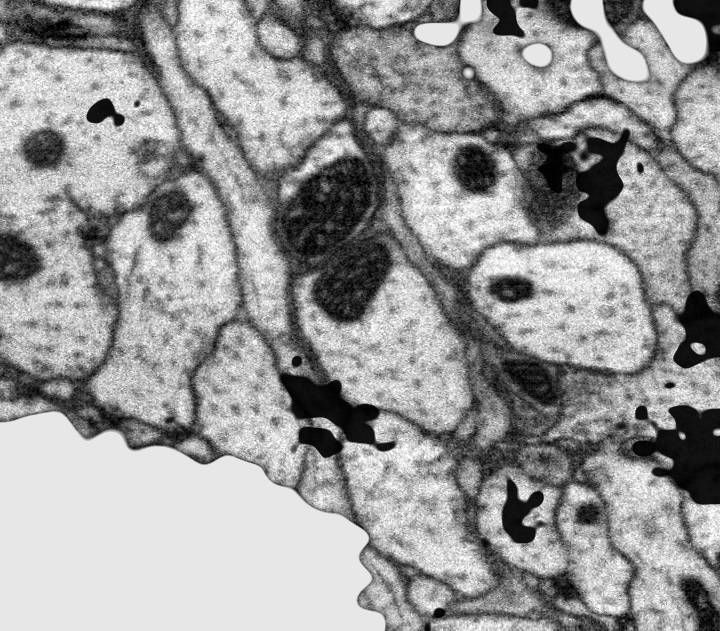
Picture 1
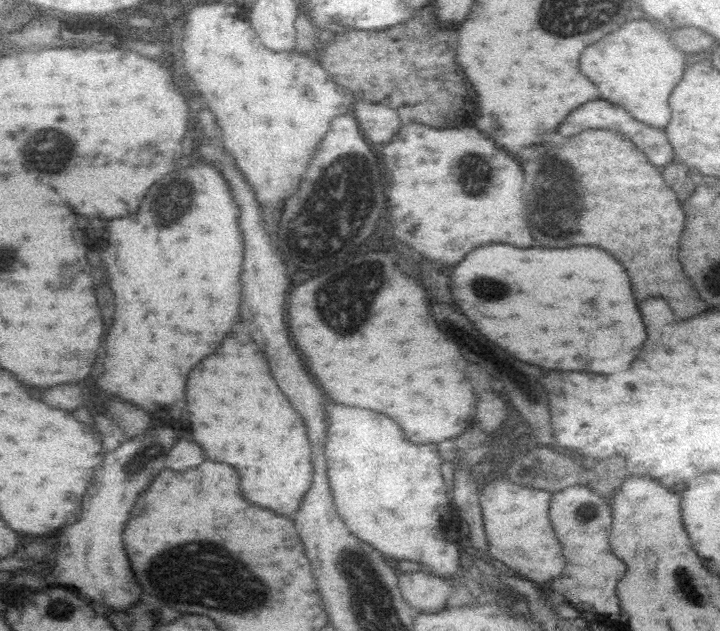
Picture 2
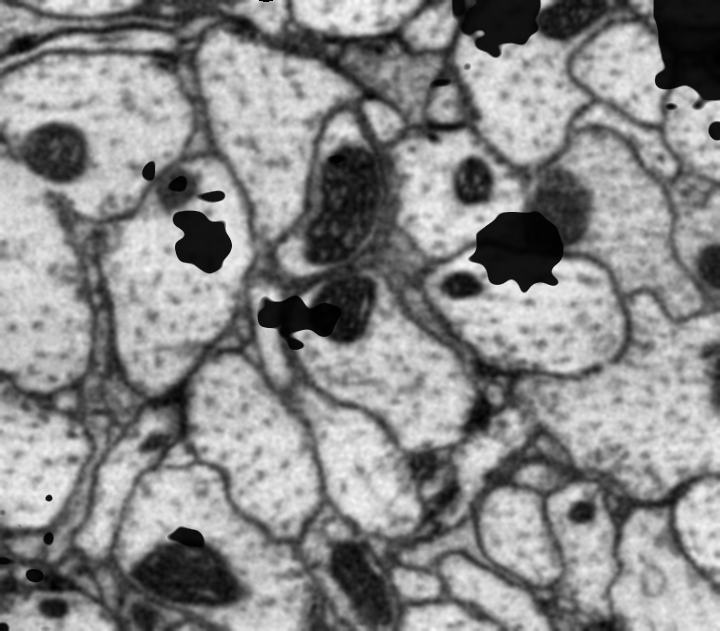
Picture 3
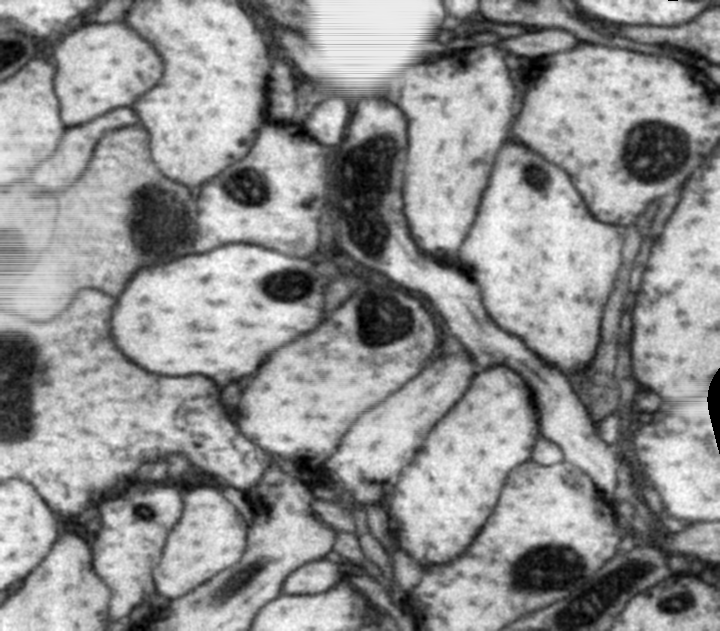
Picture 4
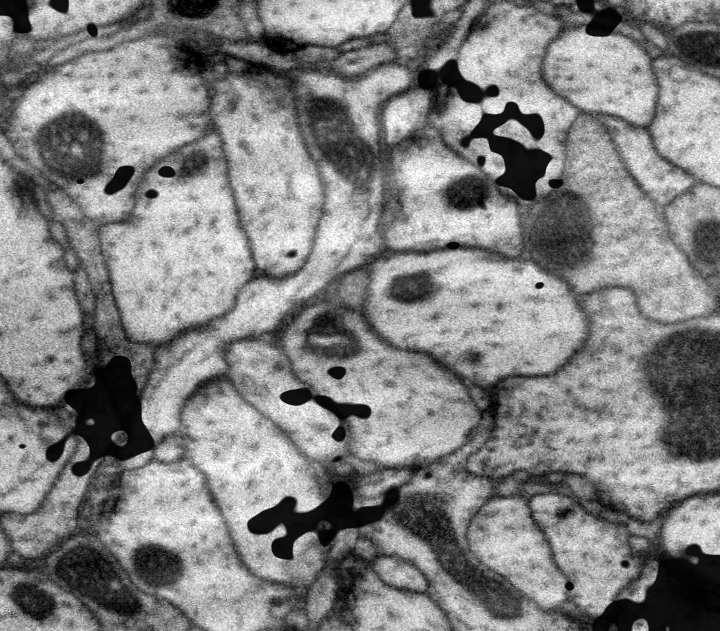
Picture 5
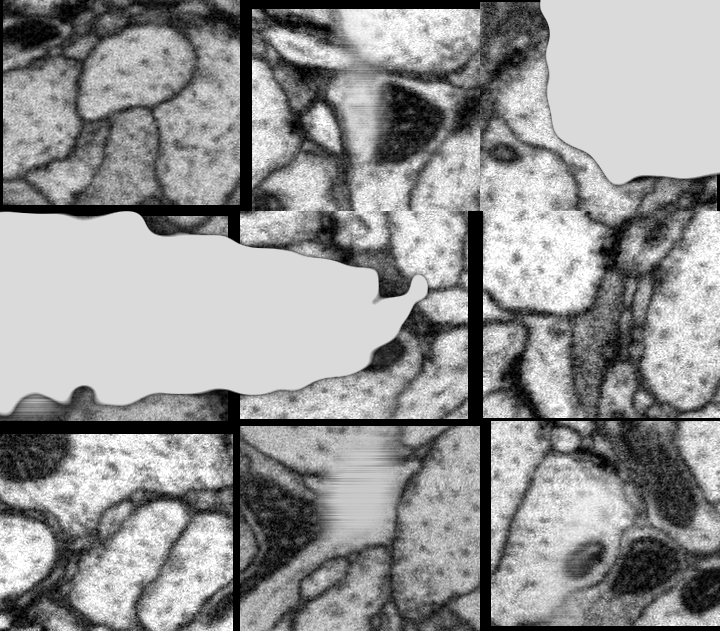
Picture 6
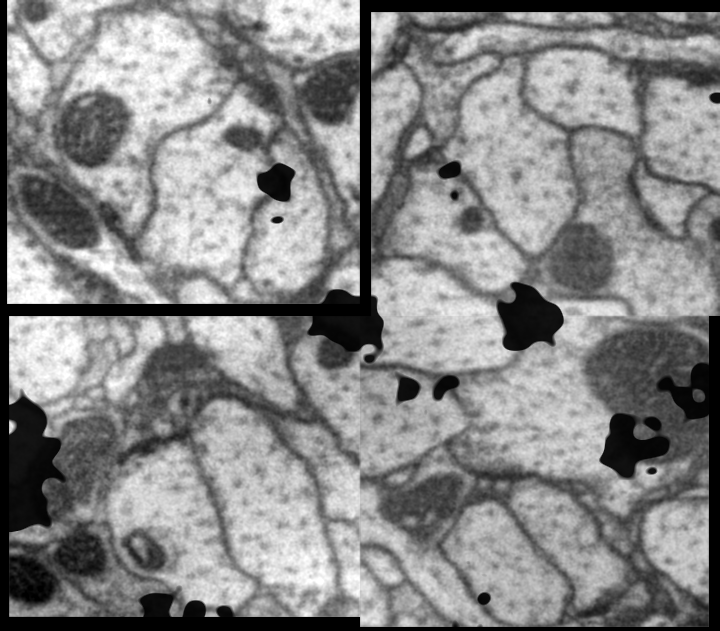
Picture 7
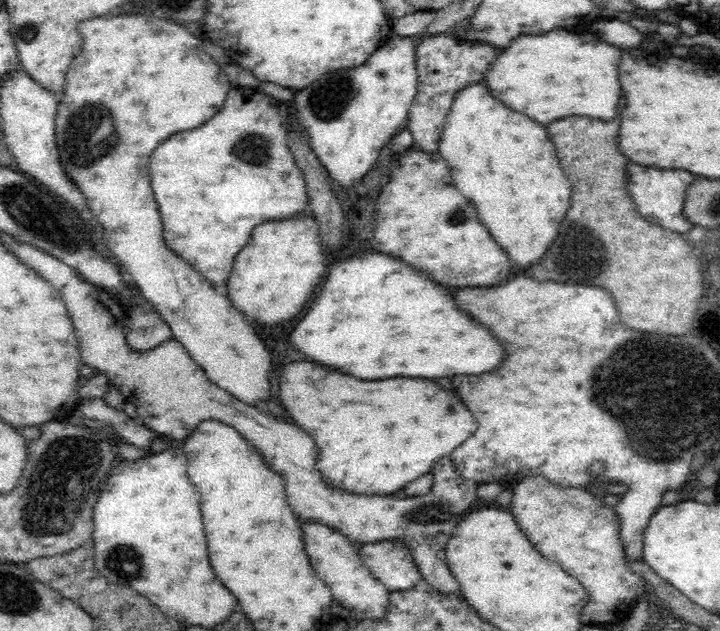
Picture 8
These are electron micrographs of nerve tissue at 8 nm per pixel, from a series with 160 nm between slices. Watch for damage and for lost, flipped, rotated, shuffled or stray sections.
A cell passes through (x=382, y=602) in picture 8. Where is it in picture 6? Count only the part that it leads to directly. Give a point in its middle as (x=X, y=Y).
(x=338, y=621)

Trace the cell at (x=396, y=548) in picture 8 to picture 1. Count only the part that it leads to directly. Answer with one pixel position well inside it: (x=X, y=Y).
(x=431, y=597)

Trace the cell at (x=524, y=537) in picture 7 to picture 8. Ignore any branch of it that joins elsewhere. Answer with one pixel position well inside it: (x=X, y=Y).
(x=505, y=579)

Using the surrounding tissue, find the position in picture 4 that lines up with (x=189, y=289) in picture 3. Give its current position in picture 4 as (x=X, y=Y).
(x=530, y=289)

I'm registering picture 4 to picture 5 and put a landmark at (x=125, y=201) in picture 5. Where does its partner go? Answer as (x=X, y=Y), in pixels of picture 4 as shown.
(x=594, y=201)

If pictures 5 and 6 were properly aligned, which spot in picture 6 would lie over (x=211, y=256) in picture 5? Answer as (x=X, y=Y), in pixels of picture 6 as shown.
(x=511, y=253)

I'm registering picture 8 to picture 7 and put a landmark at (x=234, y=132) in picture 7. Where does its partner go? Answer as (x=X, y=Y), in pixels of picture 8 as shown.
(x=227, y=144)

